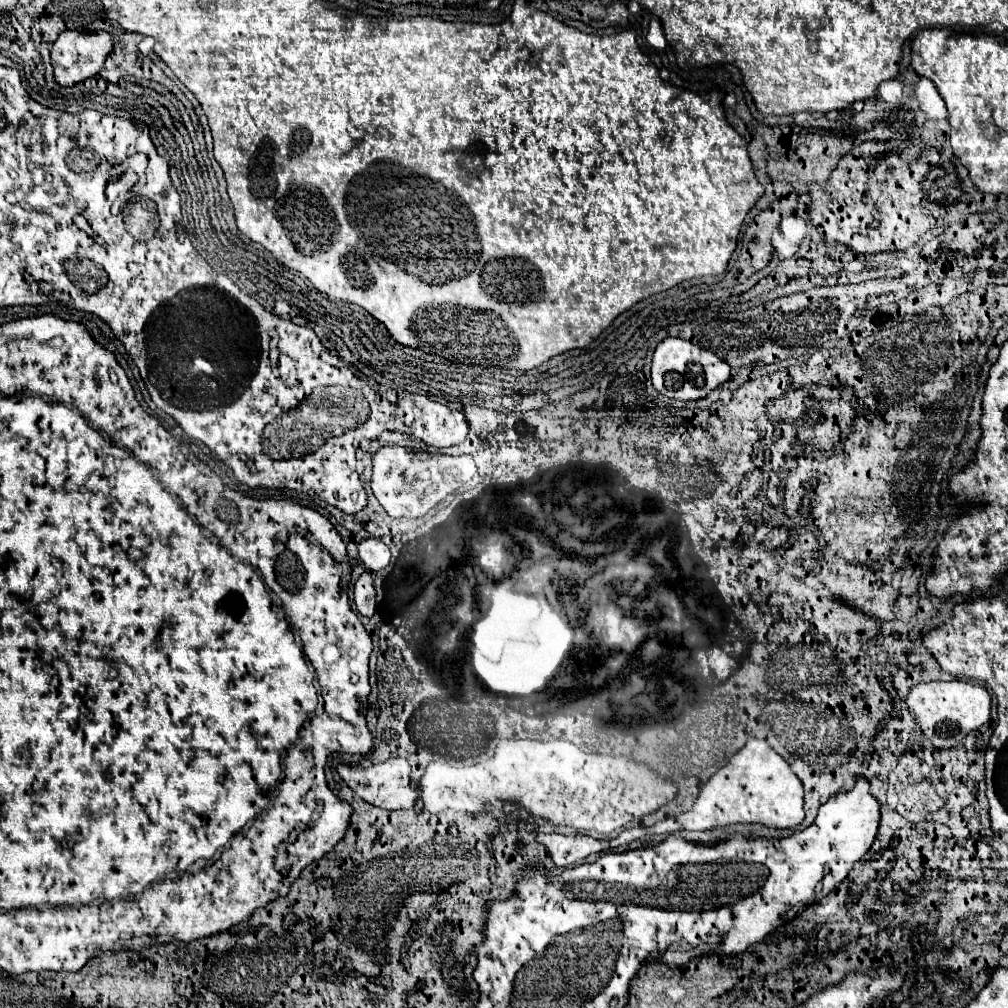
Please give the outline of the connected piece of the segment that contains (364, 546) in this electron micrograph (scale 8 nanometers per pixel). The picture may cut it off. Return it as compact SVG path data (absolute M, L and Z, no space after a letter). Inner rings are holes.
M368 538L368 540L360 542L358 552L360 552L360 560L368 572L378 572L378 570L386 568L390 562L390 548L378 538Z

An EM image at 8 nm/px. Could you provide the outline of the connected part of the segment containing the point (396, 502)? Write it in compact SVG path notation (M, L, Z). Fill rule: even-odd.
M398 446L380 448L374 458L372 492L382 508L392 518L420 518L437 507L446 496L454 494L460 486L476 474L476 464L472 456L446 456L430 452L406 452Z

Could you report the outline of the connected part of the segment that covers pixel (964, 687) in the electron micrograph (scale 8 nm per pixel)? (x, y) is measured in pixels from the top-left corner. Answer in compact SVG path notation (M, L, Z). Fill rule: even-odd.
M962 680L920 682L910 688L906 696L906 708L920 726L922 736L928 738L938 750L952 748L968 732L990 722L990 694L986 692L986 688Z

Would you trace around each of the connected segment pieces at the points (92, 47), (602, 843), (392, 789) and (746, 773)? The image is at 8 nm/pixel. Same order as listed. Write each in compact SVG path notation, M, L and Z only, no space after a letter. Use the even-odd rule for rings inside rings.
M64 30L50 48L56 82L60 86L74 86L96 76L110 50L112 38L106 32L82 34L76 30Z
M630 828L618 838L612 840L596 840L592 836L564 836L564 834L538 834L538 842L544 844L558 868L574 868L582 864L588 856L598 854L606 848L616 848L620 844L628 844L640 836L648 834L648 828Z
M392 758L386 760L382 764L370 766L370 768L350 768L348 774L344 774L348 786L366 802L370 802L372 806L380 806L386 810L402 810L402 808L412 808L416 798L418 798L418 790L414 788L412 780L410 780L410 762L406 758Z
M748 740L702 788L690 812L672 818L676 830L712 830L726 824L764 824L770 828L792 828L804 820L804 788L790 764L762 740Z

